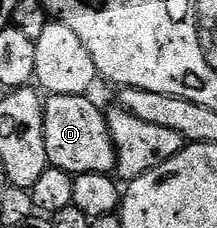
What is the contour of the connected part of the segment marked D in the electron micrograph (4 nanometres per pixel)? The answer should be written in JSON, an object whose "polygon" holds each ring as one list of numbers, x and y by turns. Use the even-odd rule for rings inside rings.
{"polygon":[[51,95,44,101,46,155,51,168,73,175,111,174,115,170,116,148,108,130,108,118,105,110,100,110,90,98,88,95]]}

